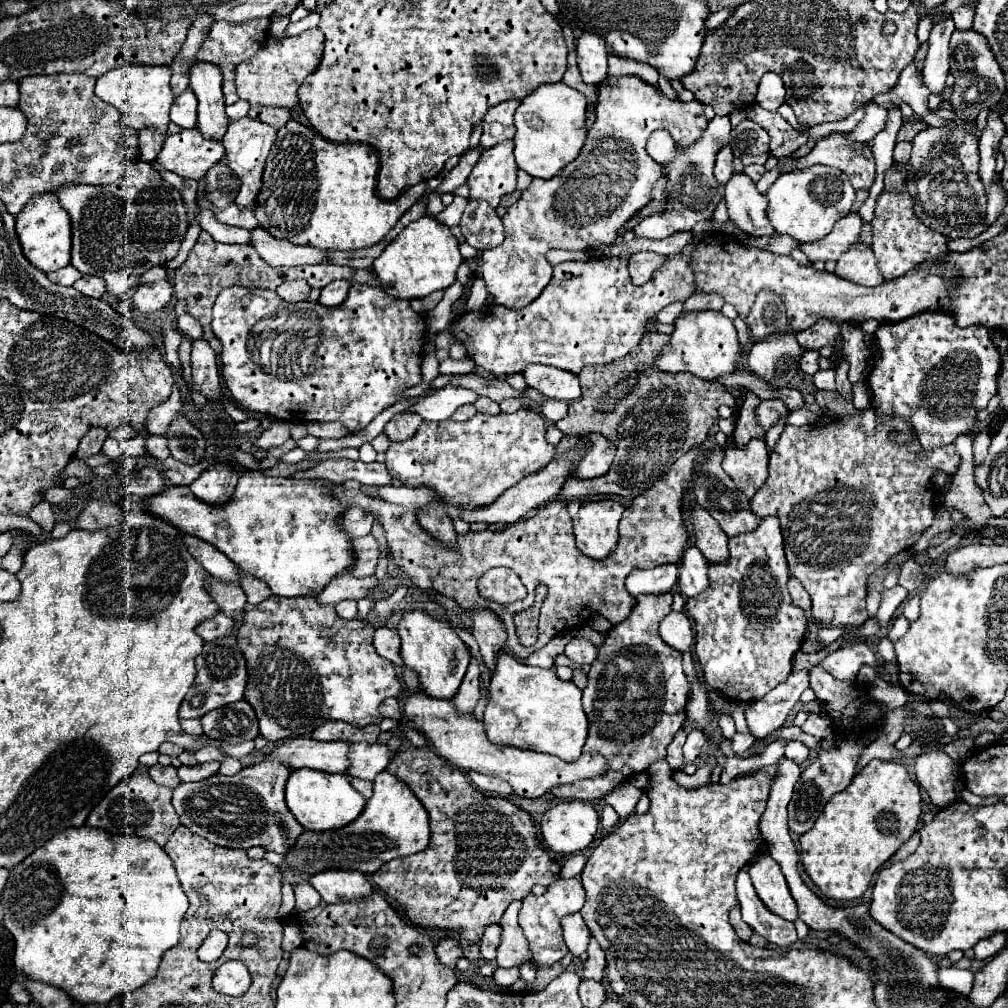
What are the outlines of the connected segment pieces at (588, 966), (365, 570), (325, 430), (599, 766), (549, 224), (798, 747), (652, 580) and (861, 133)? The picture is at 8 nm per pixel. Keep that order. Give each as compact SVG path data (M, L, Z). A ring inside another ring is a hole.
M591 937L587 947L587 963L583 965L583 979L593 979L602 982L605 977L605 953L599 947L597 939Z
M373 535L357 537L357 539L353 539L353 549L355 549L355 563L353 563L351 571L347 571L347 573L353 577L373 575L379 555L381 555L377 539Z
M339 421L325 423L307 422L306 426L308 434L319 439L341 438L352 433Z
M425 693L409 695L403 703L403 713L419 731L427 735L435 751L441 757L445 757L451 765L461 767L465 771L483 769L483 773L487 775L501 777L507 783L511 783L515 795L519 797L543 797L551 793L553 787L575 783L581 779L593 779L607 773L607 761L599 753L583 753L579 761L565 763L563 759L547 753L537 753L537 751L509 747L509 745L495 745L487 739L483 721L477 721L473 713L461 713L455 709L451 701L431 699Z
M609 77L599 85L599 101L597 101L597 119L589 129L587 143L579 157L569 163L563 171L559 171L553 179L533 179L529 189L523 191L521 199L511 205L503 217L505 225L505 241L499 247L487 249L481 253L481 275L487 285L489 295L495 297L497 305L521 309L533 303L541 291L551 281L551 263L547 263L549 249L593 249L597 245L609 245L619 235L619 227L627 223L641 207L651 201L653 183L663 177L661 167L647 155L645 143L649 135L657 129L671 131L673 139L683 139L683 145L693 143L707 127L707 119L703 113L703 105L699 101L681 103L671 101L653 85L647 85L639 77Z
M791 741L791 743L787 743L787 747L785 747L785 757L791 759L791 761L795 761L797 765L801 765L801 763L807 761L807 757L809 757L809 747L803 745L801 741Z
M675 563L659 565L655 569L635 569L627 577L627 591L635 597L639 593L663 593L673 591L677 585L679 569Z
M873 99L865 107L865 117L857 123L857 127L849 133L851 139L863 139L871 141L879 131L883 131L887 121L887 109L877 105Z

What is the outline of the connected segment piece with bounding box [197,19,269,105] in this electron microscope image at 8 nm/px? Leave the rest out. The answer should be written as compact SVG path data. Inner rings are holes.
M251 19L245 23L229 23L229 21L215 21L213 23L203 47L197 53L197 61L207 61L207 63L213 63L221 69L223 95L225 95L227 105L233 105L239 99L235 93L235 67L259 51L259 47L267 39L267 31L269 31L269 19Z

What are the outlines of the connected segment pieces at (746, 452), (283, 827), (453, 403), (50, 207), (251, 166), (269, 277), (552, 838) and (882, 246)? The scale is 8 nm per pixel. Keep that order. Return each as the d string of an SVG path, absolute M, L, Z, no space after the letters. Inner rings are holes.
M751 439L745 449L727 447L723 469L747 497L753 497L767 479L767 447L759 439Z
M265 757L261 763L245 767L231 777L217 773L197 783L181 783L173 791L173 807L185 827L211 843L231 849L265 847L267 851L287 855L297 837L305 831L303 825L295 823L291 811L287 811L287 779L287 767Z
M445 385L441 389L433 389L431 395L419 397L407 407L407 411L421 415L425 421L443 421L449 419L459 405L475 403L477 399L479 395L473 389L461 385Z
M35 195L23 211L15 217L15 231L23 249L23 255L31 265L35 265L43 273L51 273L57 269L63 269L71 261L71 225L67 219L67 211L59 207L59 201L55 195Z
M239 119L239 121L231 121L227 135L223 139L223 147L229 159L229 167L237 173L237 177L241 179L241 189L239 195L235 197L235 205L239 209L249 209L253 211L257 207L257 195L261 191L263 185L263 169L265 169L265 159L271 151L271 145L275 141L275 129L267 127L267 123L259 123L255 119Z
M207 231L199 233L199 239L195 247L189 251L189 257L185 263L175 269L175 279L173 279L173 295L179 301L185 301L185 313L193 315L201 327L211 323L211 307L215 303L215 297L219 295L221 289L239 285L247 289L271 289L275 291L281 281L295 281L295 279L305 279L311 287L323 289L335 279L345 279L349 281L353 275L351 267L341 267L341 265L307 265L307 267L271 267L267 265L259 253L249 247L249 245L225 245L213 241L213 237Z
M565 801L551 807L541 819L541 833L551 851L579 853L587 849L599 827L599 813L583 801Z
M903 185L901 189L893 189L893 191L883 189L883 193L877 199L875 217L871 221L871 225L873 225L871 247L875 251L875 257L879 261L879 269L885 277L885 281L897 279L899 275L903 275L909 269L921 265L923 261L939 257L939 255L949 251L947 249L949 239L945 235L925 227L923 223L919 223L919 219L915 217L915 211L913 211L913 203L915 201L911 199L907 185Z

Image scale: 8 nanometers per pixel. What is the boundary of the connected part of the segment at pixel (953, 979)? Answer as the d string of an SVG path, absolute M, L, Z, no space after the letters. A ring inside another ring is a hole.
M939 967L939 981L943 989L955 991L959 995L969 995L975 983L975 973L969 969L957 969L957 967Z

